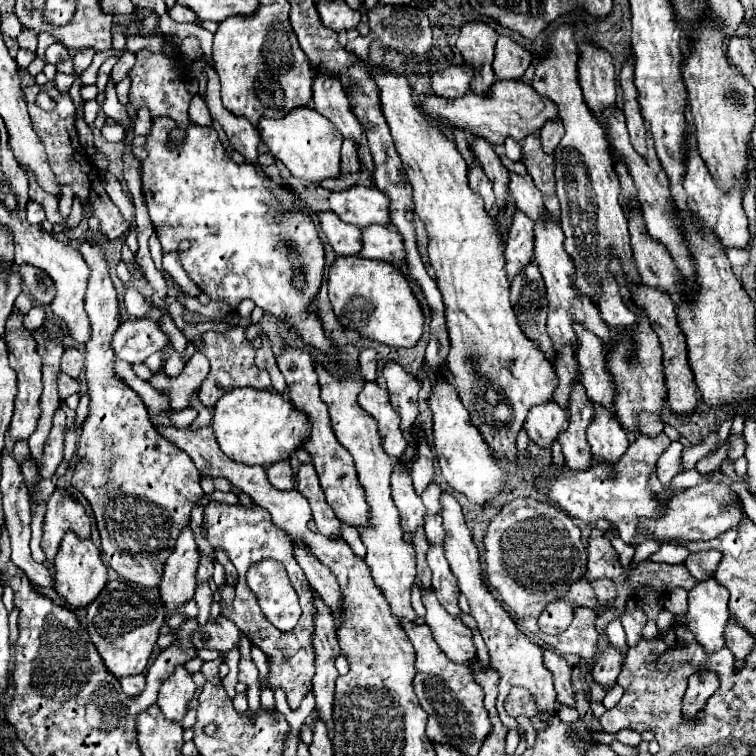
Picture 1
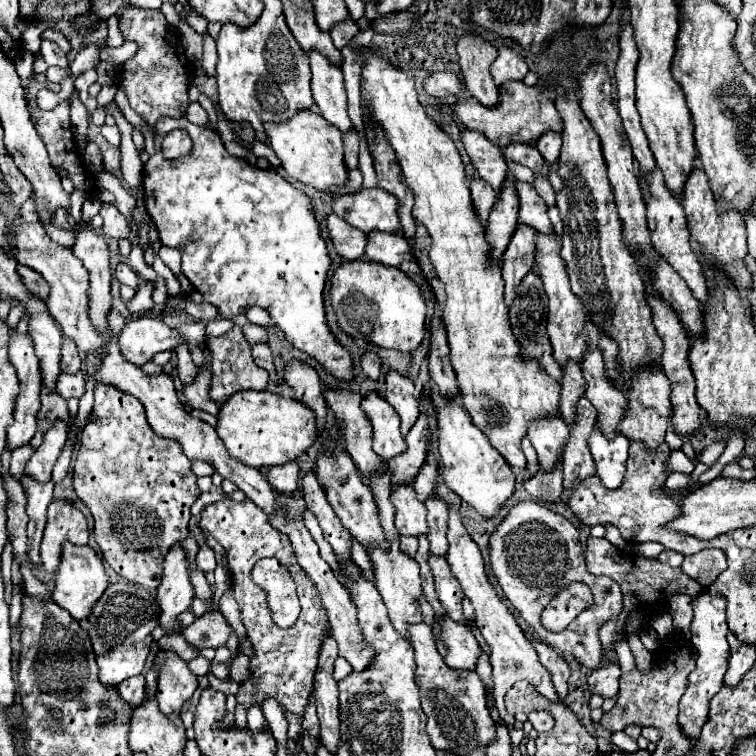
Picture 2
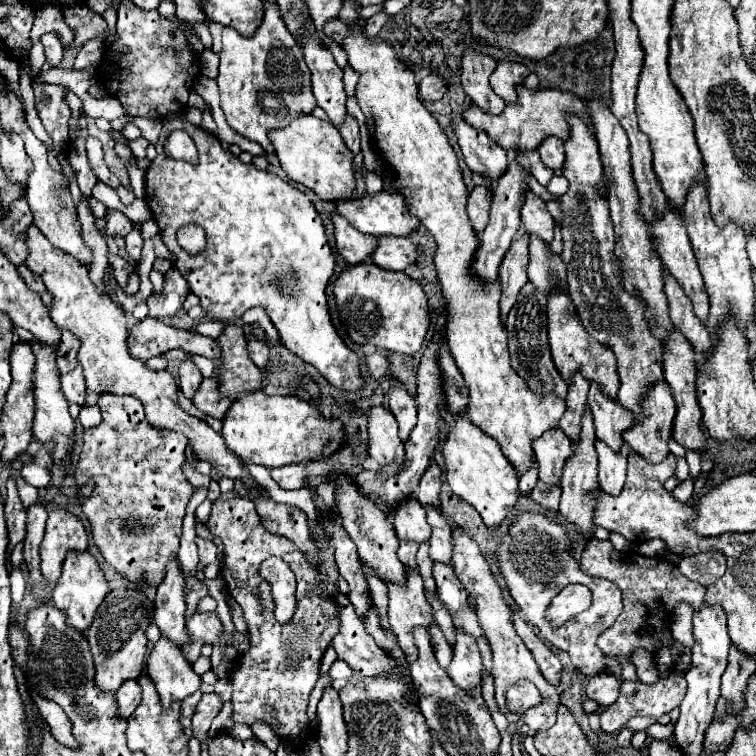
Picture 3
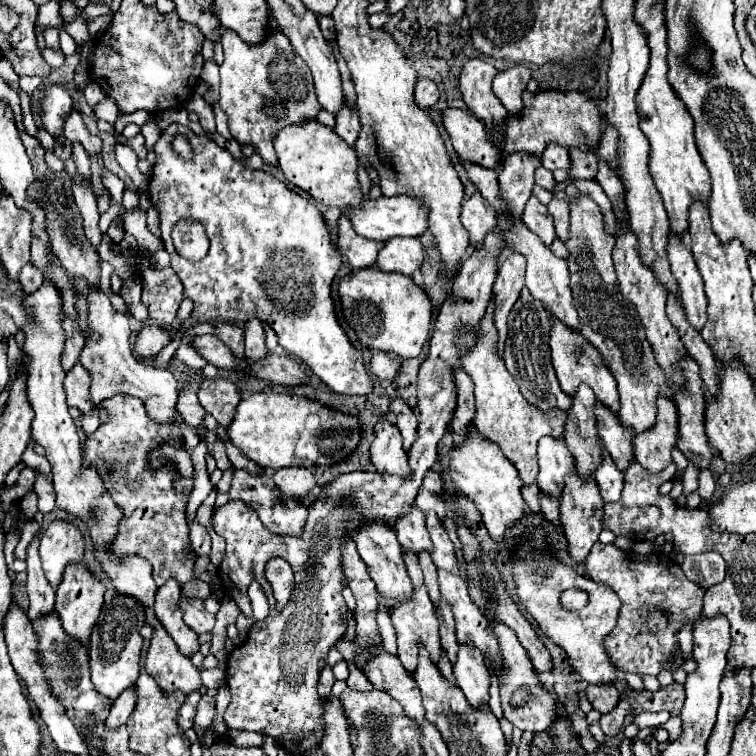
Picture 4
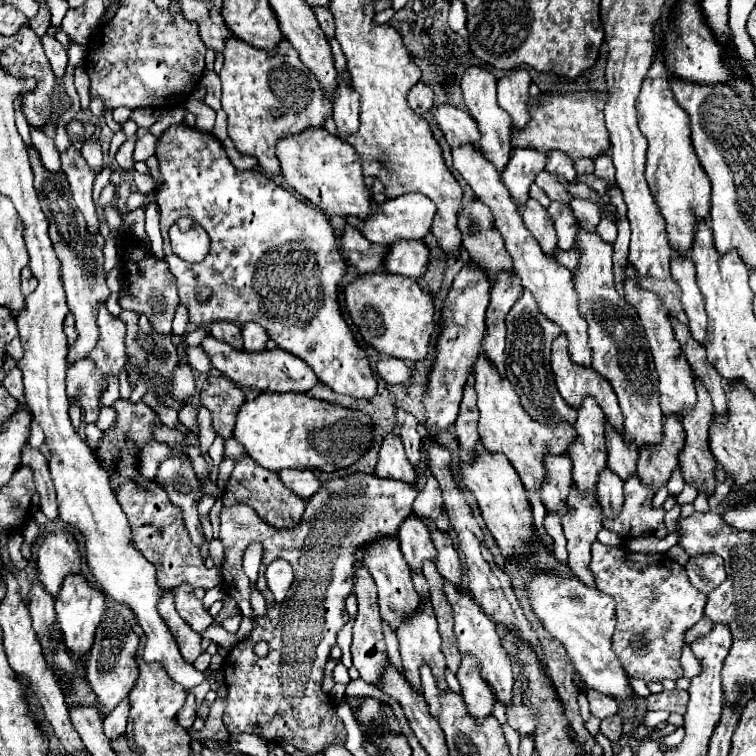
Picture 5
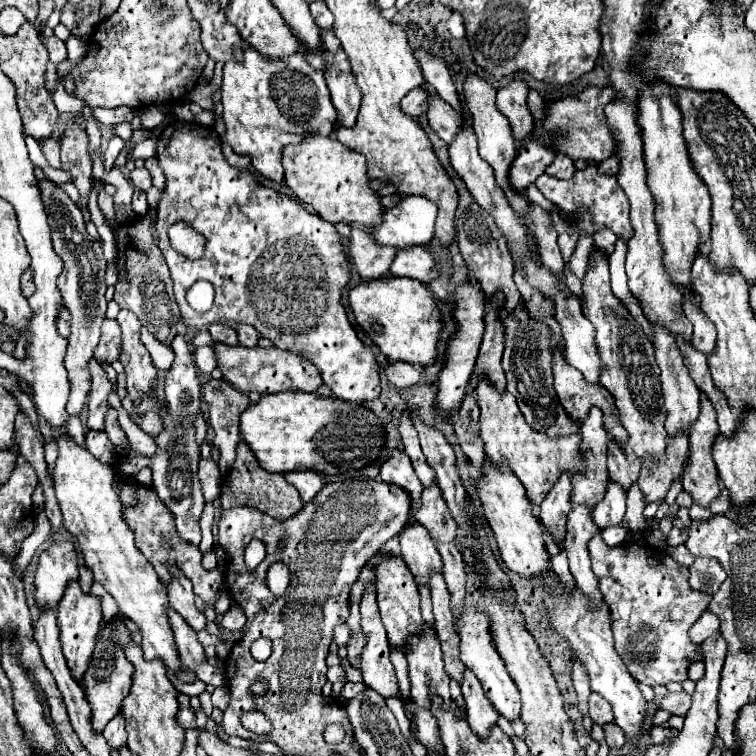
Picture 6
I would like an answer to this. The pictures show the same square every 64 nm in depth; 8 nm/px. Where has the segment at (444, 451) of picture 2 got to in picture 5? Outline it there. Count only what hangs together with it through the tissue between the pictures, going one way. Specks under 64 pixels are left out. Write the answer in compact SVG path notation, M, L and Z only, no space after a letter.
M482 446L476 448L476 456L470 462L462 462L458 468L458 476L464 484L464 488L476 498L482 518L494 536L500 552L506 558L512 558L516 554L526 556L528 546L526 542L532 538L532 510L528 504L526 488L520 484L520 478L516 476L516 470L512 464L508 464L506 456L492 456L492 452L484 452Z

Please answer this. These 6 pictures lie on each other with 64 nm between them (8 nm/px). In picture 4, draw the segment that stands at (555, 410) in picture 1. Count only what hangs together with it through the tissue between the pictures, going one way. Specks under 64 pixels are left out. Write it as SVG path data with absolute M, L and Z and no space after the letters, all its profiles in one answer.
M544 436L538 442L538 464L540 472L536 484L540 490L548 492L550 496L560 496L564 488L564 476L574 468L572 454L564 444L564 438L556 440L552 436Z

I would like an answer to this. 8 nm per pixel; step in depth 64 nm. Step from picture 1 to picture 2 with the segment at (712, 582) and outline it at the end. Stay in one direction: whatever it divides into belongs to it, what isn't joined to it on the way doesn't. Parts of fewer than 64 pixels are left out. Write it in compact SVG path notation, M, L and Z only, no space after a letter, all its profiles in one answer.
M704 588L704 592L700 592L700 596L694 596L690 600L692 610L694 610L694 618L690 624L690 632L692 632L692 644L698 650L698 660L696 660L696 670L690 672L688 676L688 690L684 692L682 700L680 700L680 714L678 714L678 722L684 730L686 736L696 738L700 736L700 730L708 718L708 704L712 700L712 696L722 688L722 678L724 672L728 668L728 624L726 624L726 600L722 594L710 594L708 588Z

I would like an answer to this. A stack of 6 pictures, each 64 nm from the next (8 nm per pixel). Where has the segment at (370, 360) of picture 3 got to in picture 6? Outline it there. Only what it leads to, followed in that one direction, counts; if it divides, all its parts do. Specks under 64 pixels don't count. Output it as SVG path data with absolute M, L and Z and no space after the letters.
M388 362L388 366L384 368L384 374L386 374L386 380L396 388L412 386L422 380L422 370L406 362Z

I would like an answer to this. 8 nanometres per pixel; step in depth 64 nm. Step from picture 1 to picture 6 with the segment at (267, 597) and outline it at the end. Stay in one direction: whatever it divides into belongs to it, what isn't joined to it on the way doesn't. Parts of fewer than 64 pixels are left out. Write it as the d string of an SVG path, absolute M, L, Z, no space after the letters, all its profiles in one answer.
M274 562L268 570L268 588L274 596L284 596L290 584L290 570L284 562Z

